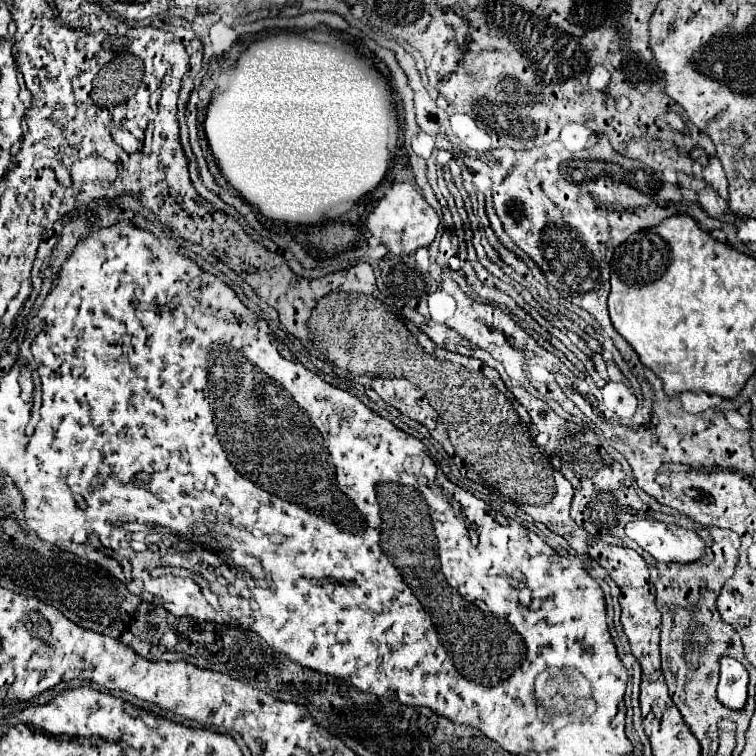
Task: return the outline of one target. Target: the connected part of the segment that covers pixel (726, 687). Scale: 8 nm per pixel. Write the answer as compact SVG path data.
M734 658L720 660L718 702L730 710L742 710L748 700L748 672Z

